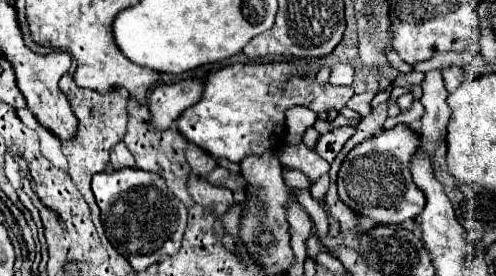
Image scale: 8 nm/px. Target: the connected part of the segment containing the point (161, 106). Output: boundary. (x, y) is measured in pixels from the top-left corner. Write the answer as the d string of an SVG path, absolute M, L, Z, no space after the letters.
M186 78L176 84L158 86L150 94L148 110L152 114L152 126L166 130L186 108L194 106L202 98L202 78Z

